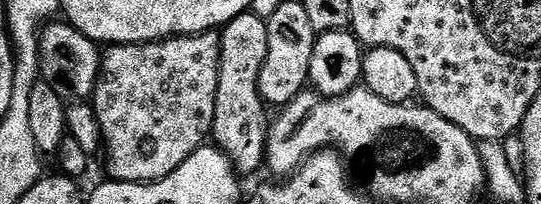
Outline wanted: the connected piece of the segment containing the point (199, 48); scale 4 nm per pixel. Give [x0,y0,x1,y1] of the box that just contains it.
[92,32,220,183]

